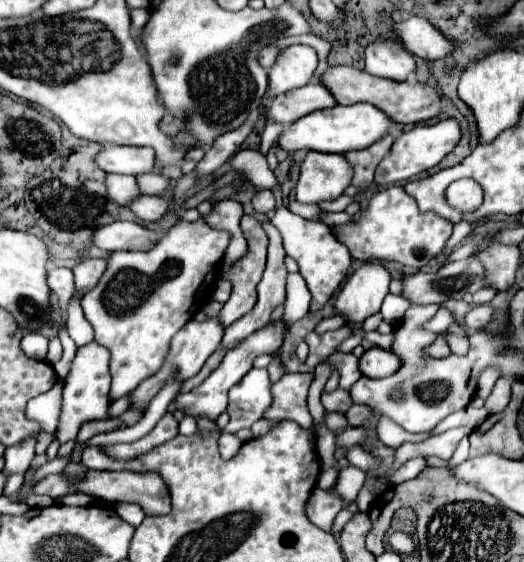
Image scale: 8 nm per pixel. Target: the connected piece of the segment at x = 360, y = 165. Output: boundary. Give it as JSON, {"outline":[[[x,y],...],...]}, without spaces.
{"outline":[[[385,135],[383,139],[379,139],[377,143],[373,143],[367,149],[359,149],[359,151],[347,151],[345,159],[349,159],[351,167],[353,167],[353,179],[351,185],[355,185],[357,189],[367,189],[373,183],[373,173],[379,165],[379,161],[389,153],[391,145],[393,145],[393,137]]]}

